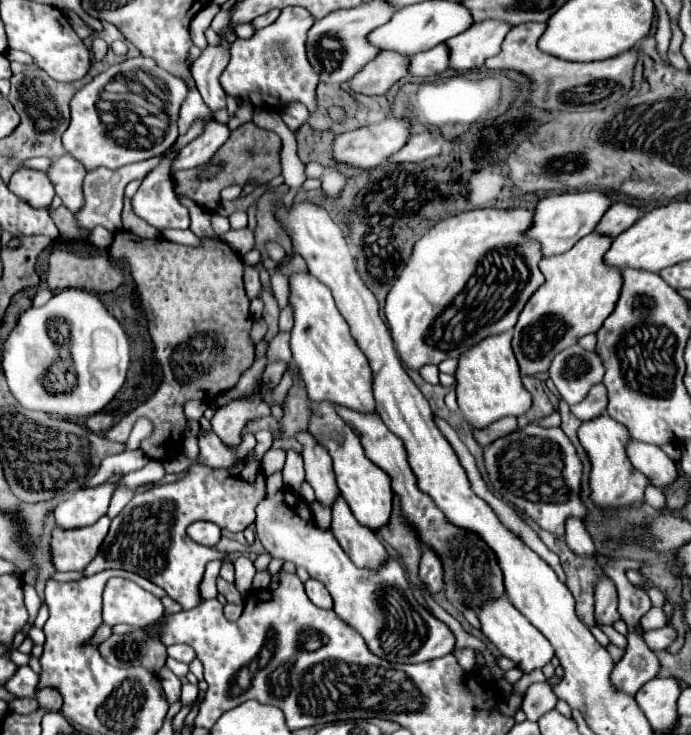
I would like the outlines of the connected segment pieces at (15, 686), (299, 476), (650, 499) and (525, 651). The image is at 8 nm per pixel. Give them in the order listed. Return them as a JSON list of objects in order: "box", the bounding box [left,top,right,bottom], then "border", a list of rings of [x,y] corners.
[{"box":[4,665,38,697],"border":[[[28,665],[18,667],[16,673],[4,683],[4,687],[14,697],[36,697],[36,685],[38,685],[38,675]]]},{"box":[282,451,304,493],"border":[[[294,451],[286,453],[286,465],[282,469],[282,479],[284,479],[284,487],[286,489],[296,489],[296,493],[300,491],[302,483],[304,483],[304,465],[302,465],[302,457]]]},{"box":[645,486,666,512],"border":[[[648,486],[645,490],[645,500],[656,511],[661,512],[666,508],[666,499],[660,489]]]},{"box":[478,597,554,673],"border":[[[506,597],[482,605],[478,619],[482,623],[482,633],[492,641],[492,645],[500,651],[500,655],[514,661],[514,665],[522,673],[532,673],[534,669],[542,669],[552,661],[554,649],[550,641]]]}]

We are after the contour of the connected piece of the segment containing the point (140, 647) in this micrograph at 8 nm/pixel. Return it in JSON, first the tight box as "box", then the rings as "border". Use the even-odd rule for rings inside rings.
{"box":[100,596,180,673],"border":[[[169,596],[161,599],[164,603],[164,615],[154,623],[154,629],[146,633],[144,629],[134,629],[124,635],[112,635],[104,643],[100,643],[100,653],[106,661],[112,661],[114,667],[122,667],[126,663],[134,667],[148,669],[150,673],[158,673],[166,663],[166,645],[160,641],[160,625],[172,613],[180,612],[180,605]]]}

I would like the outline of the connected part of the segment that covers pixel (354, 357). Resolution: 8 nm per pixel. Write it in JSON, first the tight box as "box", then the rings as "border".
{"box":[290,273,376,413],"border":[[[310,273],[292,275],[290,289],[290,303],[294,307],[294,329],[290,347],[294,363],[298,365],[298,371],[302,373],[302,379],[306,383],[308,397],[314,403],[332,401],[358,413],[376,413],[370,363],[350,335],[348,323],[340,315],[330,289]]]}

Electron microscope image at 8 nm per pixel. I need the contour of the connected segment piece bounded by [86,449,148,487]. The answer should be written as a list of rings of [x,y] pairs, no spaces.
[[[136,449],[136,451],[124,451],[124,453],[120,453],[120,455],[106,457],[106,459],[102,461],[98,473],[96,473],[86,485],[90,485],[90,487],[92,487],[92,485],[102,485],[102,483],[106,483],[106,479],[108,479],[110,475],[116,475],[116,473],[126,475],[126,473],[130,473],[130,471],[136,471],[136,469],[144,467],[146,461],[148,461],[148,459],[144,457],[144,453],[142,453],[140,449]]]

